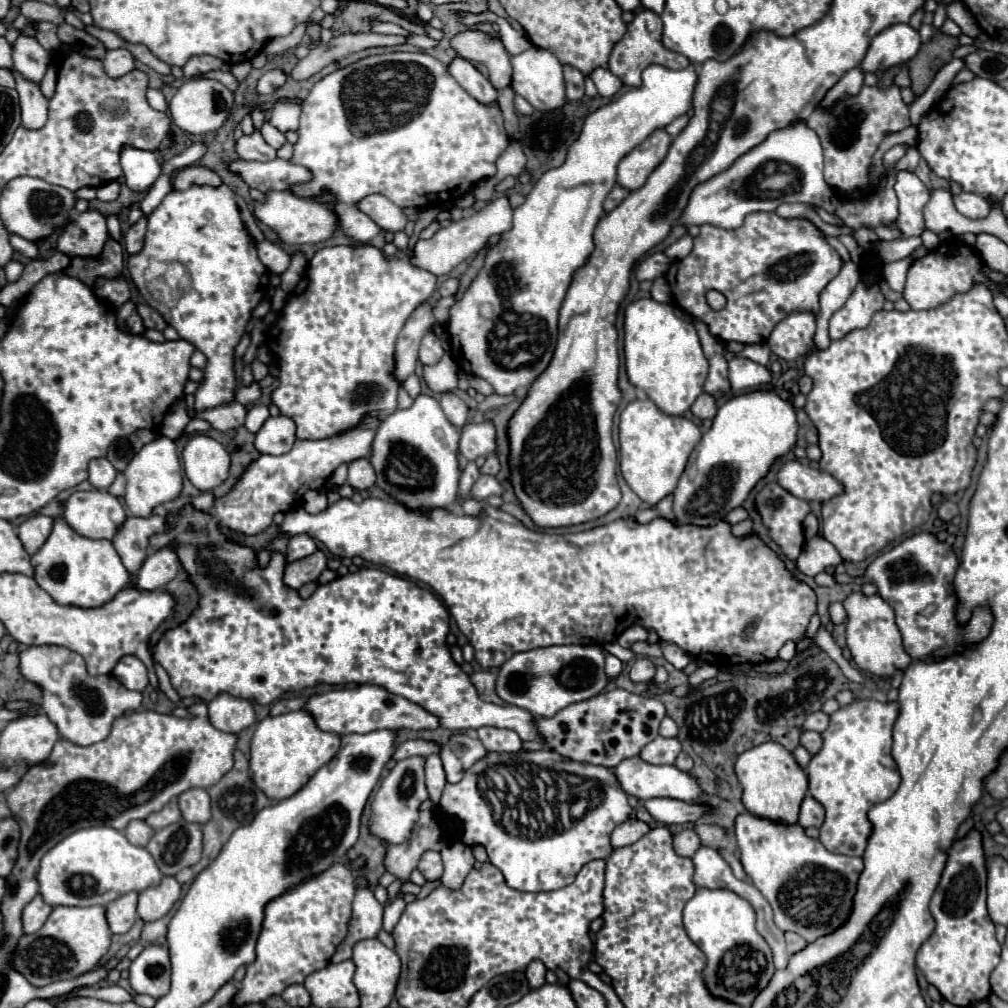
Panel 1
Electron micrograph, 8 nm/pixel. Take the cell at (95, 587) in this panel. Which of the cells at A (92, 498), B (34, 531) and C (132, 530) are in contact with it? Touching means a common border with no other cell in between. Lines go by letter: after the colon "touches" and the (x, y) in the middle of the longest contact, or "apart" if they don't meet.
A: touches (80, 533)
B: touches (45, 539)
C: touches (120, 557)

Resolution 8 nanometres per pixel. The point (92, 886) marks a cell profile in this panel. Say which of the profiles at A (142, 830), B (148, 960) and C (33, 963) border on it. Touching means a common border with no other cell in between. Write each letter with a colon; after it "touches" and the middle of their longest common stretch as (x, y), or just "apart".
A: touches (130, 841)
B: apart
C: touches (78, 906)

